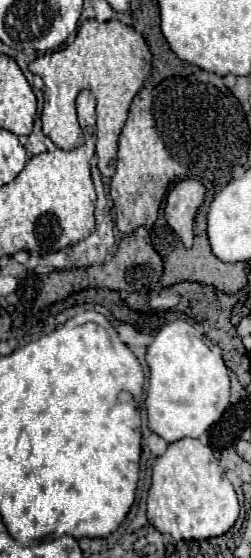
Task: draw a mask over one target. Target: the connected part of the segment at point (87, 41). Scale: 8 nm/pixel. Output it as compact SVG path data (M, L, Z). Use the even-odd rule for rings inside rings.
M85 20L79 26L77 38L67 48L37 58L29 64L29 70L35 76L41 76L45 82L45 104L41 114L43 134L49 136L61 150L73 150L81 144L83 134L77 122L75 98L81 90L91 90L97 100L97 168L105 178L111 178L117 164L117 138L125 124L129 104L151 72L151 52L141 34L137 34L131 26L121 24L119 20Z

